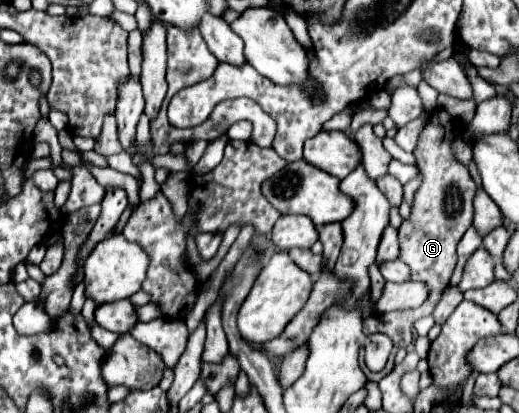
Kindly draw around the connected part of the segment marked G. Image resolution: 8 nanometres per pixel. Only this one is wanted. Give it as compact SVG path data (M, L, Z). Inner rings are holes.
M436 111L426 129L422 131L422 141L418 141L416 147L416 161L418 167L424 175L424 181L420 189L414 193L410 217L402 221L398 229L398 241L400 241L400 255L398 259L404 261L410 267L410 281L422 281L428 285L428 299L418 307L418 309L408 309L408 311L392 311L392 313L376 313L364 317L364 333L384 333L394 341L392 355L388 359L388 365L380 373L372 373L366 363L364 363L364 349L360 351L360 367L368 381L380 381L394 369L394 355L398 349L408 347L412 343L412 325L416 319L426 317L432 313L434 305L438 303L438 297L442 289L450 281L450 273L454 271L456 265L456 245L466 233L466 229L472 223L474 207L472 199L476 193L476 183L472 181L468 169L460 165L454 155L452 155L452 141L456 135L460 135L462 125L458 119L448 115L446 111Z

